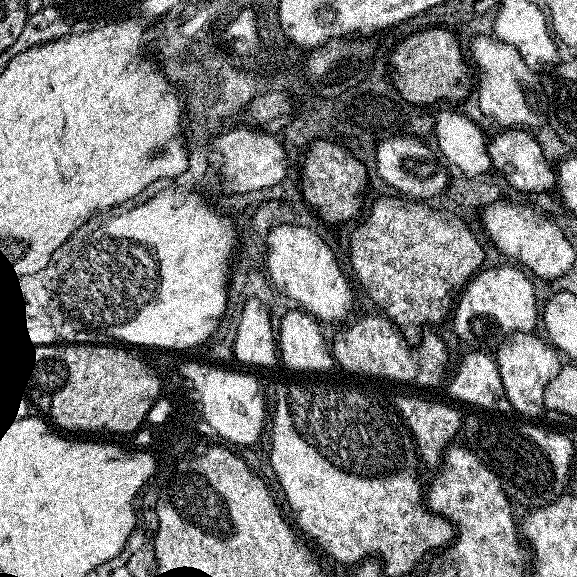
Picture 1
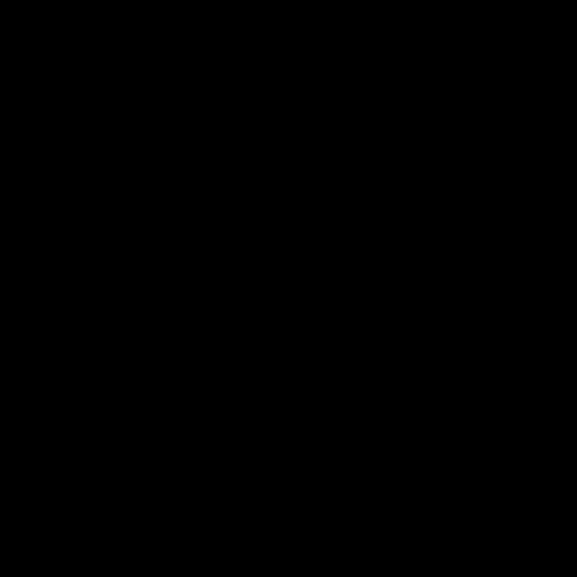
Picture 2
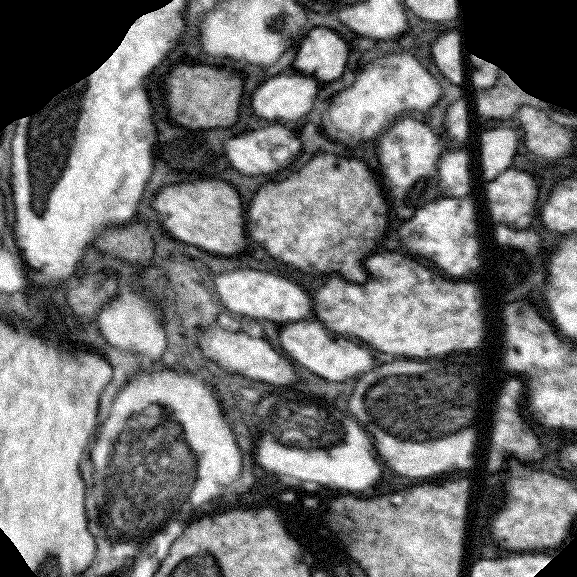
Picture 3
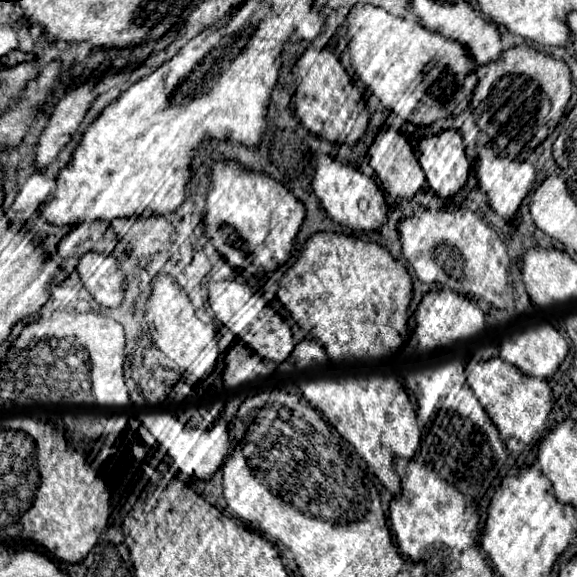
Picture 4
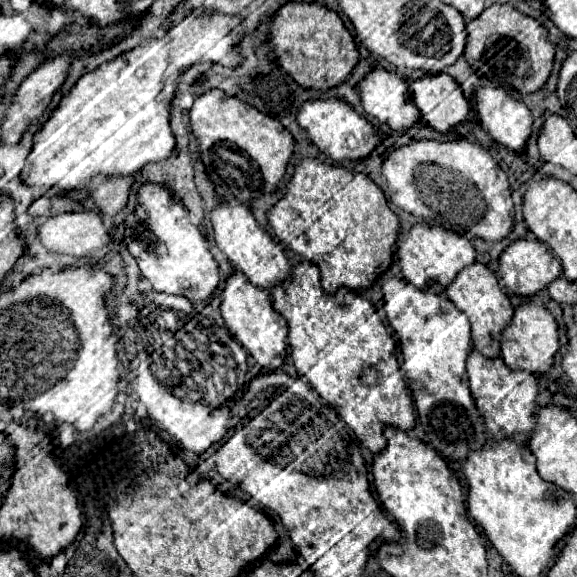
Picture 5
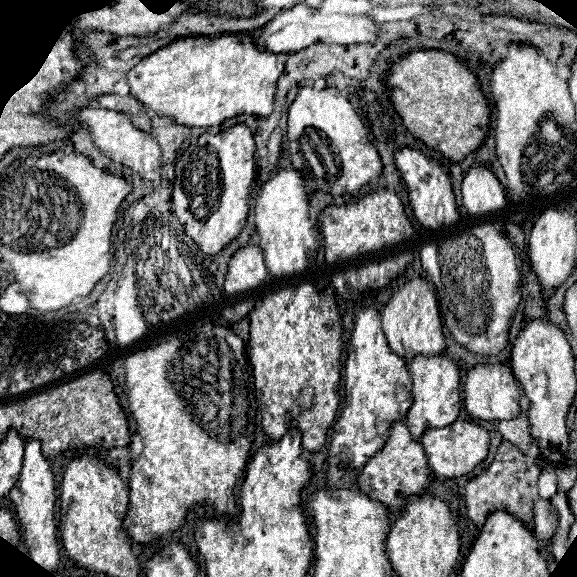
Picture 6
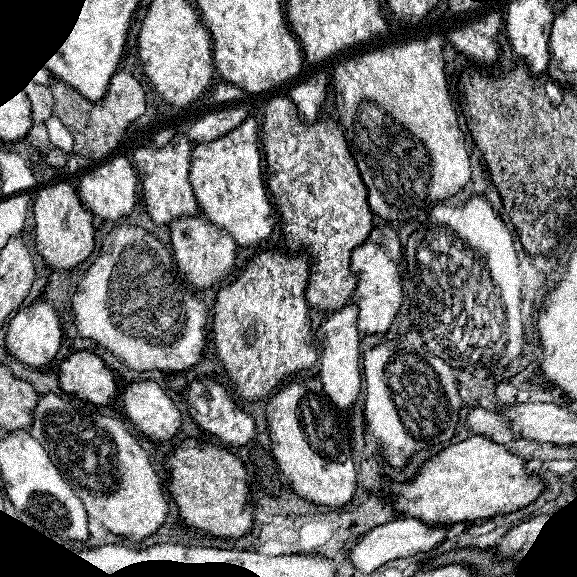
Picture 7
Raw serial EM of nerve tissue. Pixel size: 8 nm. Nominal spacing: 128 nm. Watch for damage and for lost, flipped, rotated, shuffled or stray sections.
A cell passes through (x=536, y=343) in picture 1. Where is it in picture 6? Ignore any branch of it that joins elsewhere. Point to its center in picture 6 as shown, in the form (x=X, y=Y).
(x=436, y=384)

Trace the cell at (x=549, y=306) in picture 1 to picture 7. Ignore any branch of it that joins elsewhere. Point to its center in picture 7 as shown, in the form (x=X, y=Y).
(x=106, y=188)

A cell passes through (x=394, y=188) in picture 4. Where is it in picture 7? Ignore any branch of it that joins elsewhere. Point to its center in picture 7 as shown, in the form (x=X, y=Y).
(x=152, y=412)

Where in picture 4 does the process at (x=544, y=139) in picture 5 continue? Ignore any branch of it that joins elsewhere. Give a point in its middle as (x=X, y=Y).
(x=550, y=206)

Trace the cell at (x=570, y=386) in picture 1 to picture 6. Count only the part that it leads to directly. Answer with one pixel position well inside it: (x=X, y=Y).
(x=454, y=451)

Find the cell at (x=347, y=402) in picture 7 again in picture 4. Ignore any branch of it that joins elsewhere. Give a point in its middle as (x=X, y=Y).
(x=233, y=303)

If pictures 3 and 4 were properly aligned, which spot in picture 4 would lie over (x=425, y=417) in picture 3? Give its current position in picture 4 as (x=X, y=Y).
(x=289, y=477)

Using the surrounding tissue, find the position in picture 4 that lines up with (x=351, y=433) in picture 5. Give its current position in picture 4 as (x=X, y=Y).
(x=353, y=456)

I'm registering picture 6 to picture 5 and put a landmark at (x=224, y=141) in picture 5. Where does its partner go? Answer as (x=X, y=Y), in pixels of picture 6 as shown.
(x=321, y=137)

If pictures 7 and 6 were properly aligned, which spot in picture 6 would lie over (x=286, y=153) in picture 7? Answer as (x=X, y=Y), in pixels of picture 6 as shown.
(x=316, y=393)

